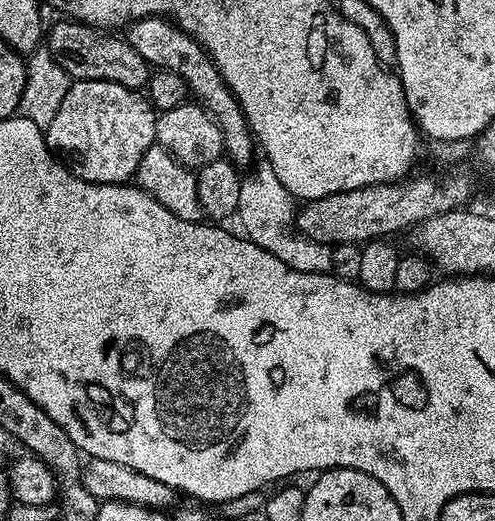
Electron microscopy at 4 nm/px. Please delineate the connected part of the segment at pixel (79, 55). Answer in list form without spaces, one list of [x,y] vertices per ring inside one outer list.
[[[65,20],[50,25],[47,30],[47,47],[58,63],[69,73],[71,79],[86,82],[87,80],[107,80],[123,84],[127,88],[140,91],[148,87],[151,73],[150,63],[146,62],[129,42],[128,37],[116,38],[116,33],[105,28],[89,26],[86,22]]]

